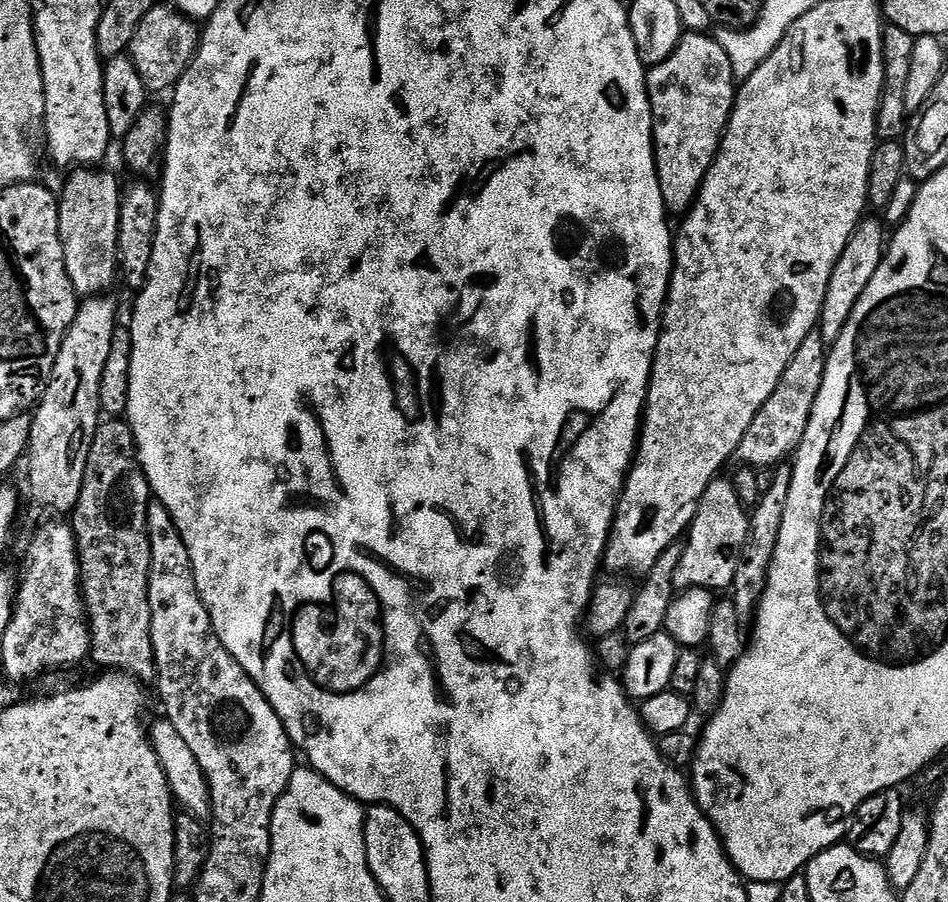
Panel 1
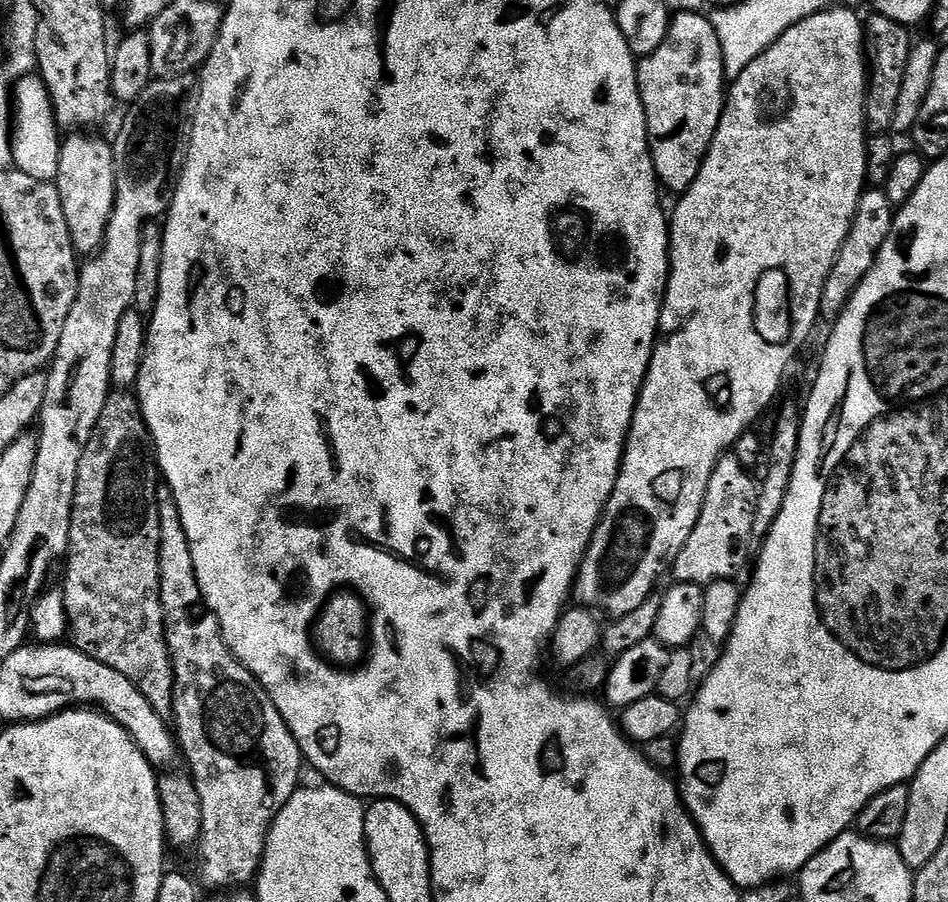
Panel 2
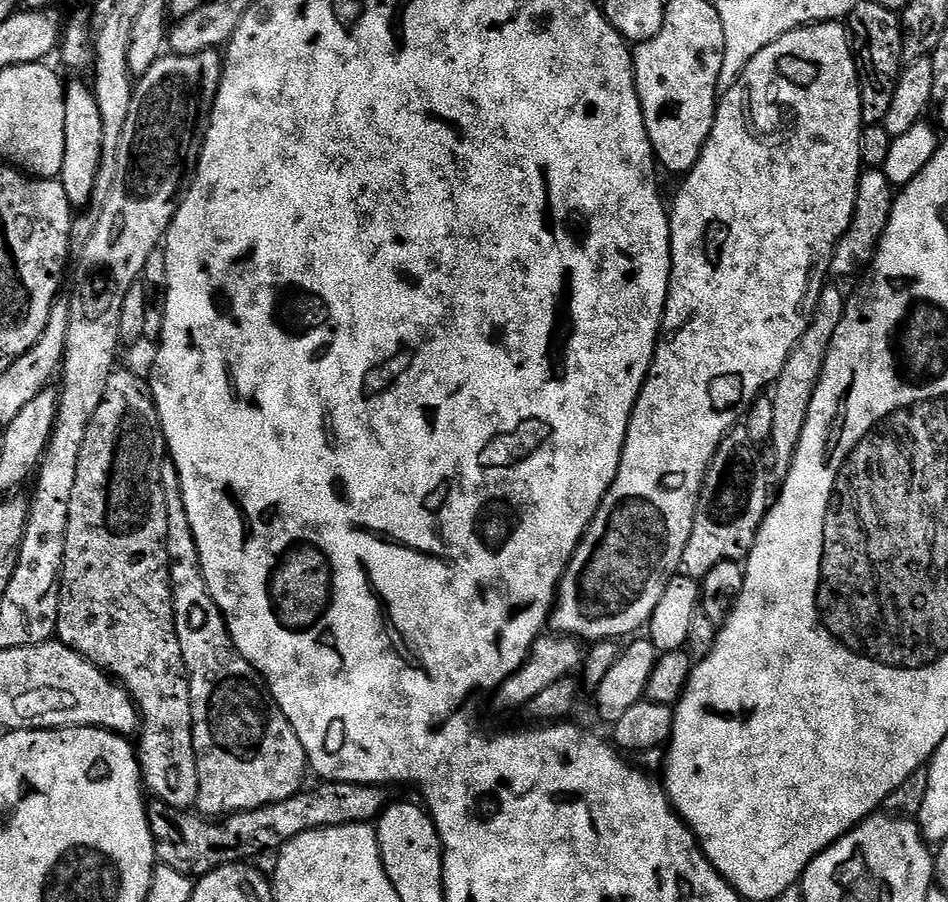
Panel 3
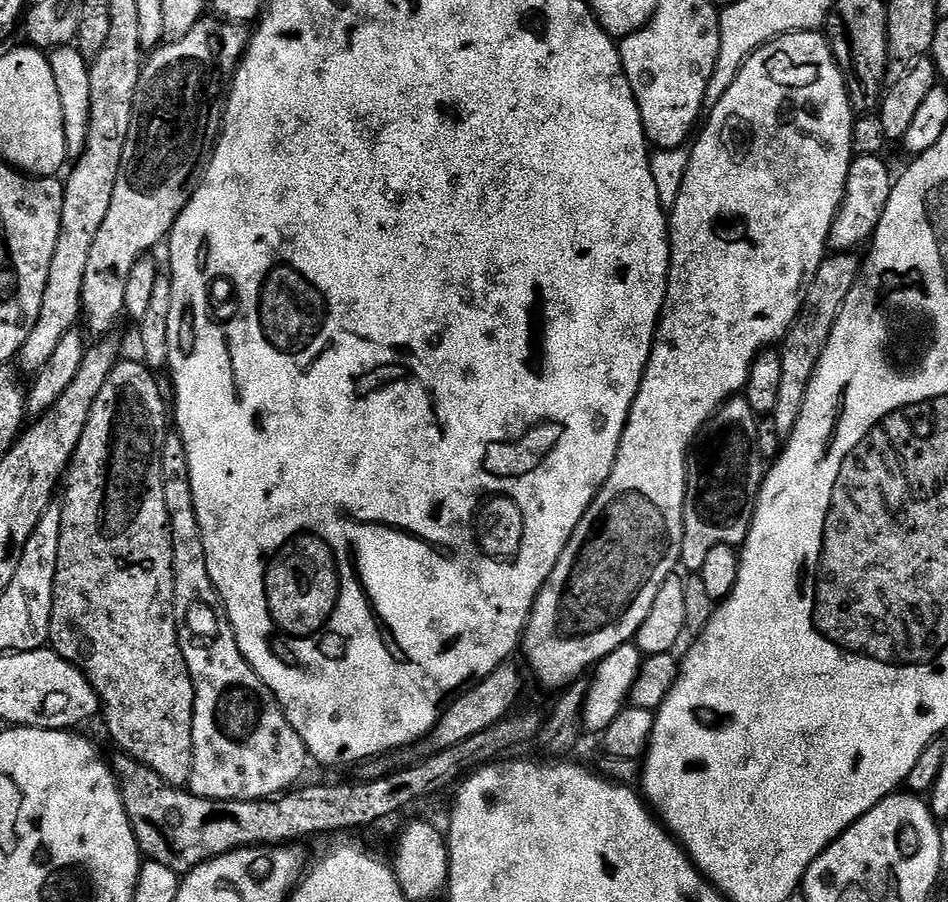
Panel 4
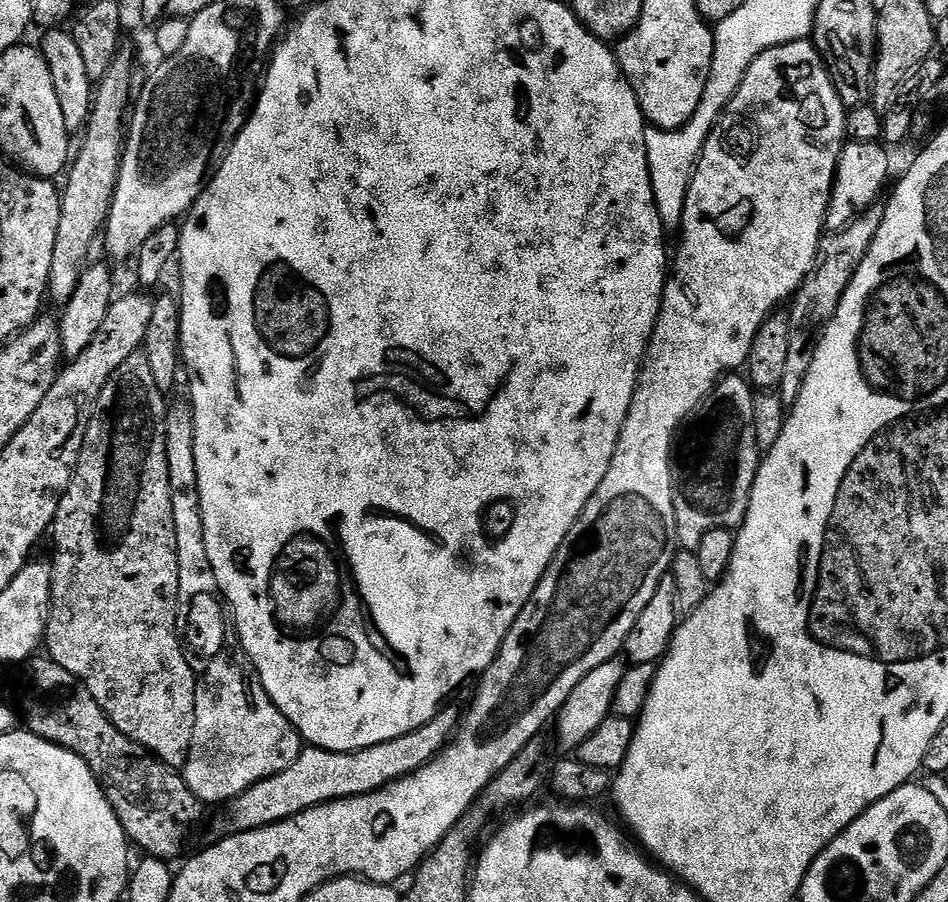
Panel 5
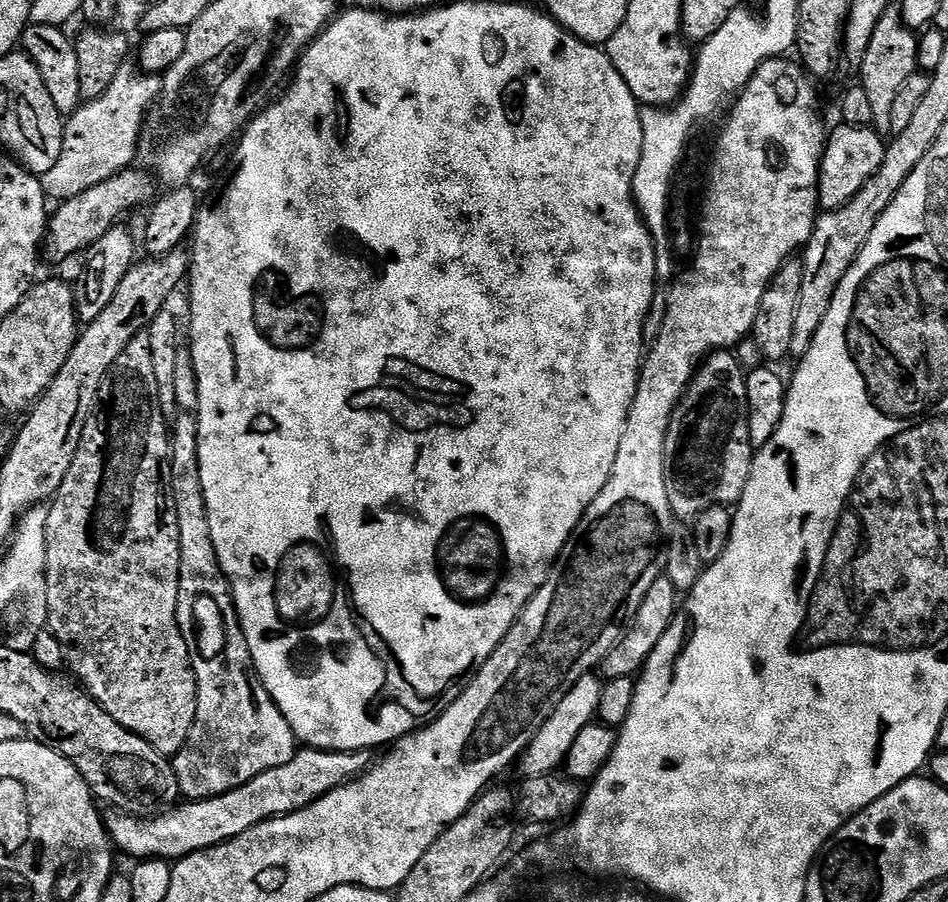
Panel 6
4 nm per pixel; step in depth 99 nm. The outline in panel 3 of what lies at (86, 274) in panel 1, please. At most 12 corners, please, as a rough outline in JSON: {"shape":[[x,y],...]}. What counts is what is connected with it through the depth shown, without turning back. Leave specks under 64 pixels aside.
{"shape":[[68,80],[60,185],[74,206],[93,199],[102,116],[91,87]]}

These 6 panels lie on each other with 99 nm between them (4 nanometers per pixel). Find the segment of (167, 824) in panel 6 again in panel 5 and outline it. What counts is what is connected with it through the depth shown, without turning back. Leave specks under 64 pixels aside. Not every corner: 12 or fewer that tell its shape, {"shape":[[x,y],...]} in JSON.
{"shape":[[461,709],[357,752],[305,747],[231,801],[233,829],[377,792],[451,742]]}

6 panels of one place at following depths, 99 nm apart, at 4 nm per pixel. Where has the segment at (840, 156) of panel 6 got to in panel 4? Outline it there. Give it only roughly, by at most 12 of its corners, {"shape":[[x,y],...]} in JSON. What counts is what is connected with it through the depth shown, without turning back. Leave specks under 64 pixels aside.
{"shape":[[856,156],[830,226],[828,252],[871,241],[890,202],[894,172]]}

